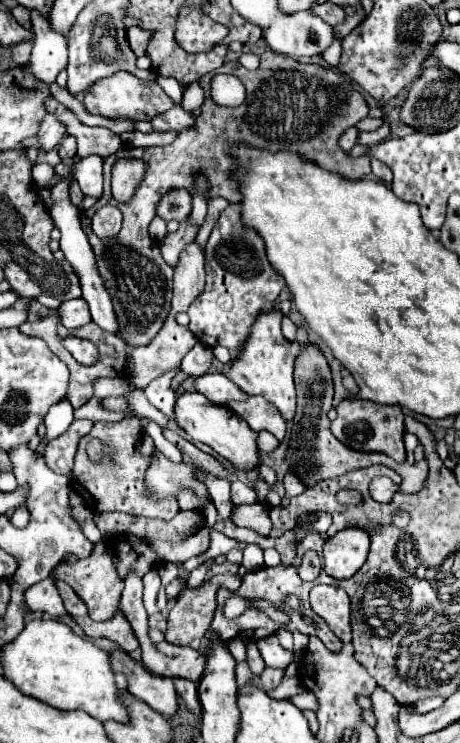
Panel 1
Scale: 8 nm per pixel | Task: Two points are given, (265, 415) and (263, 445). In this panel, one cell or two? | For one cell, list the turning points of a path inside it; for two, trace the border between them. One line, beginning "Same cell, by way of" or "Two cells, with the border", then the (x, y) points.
Two cells, with the border (257, 432), (263, 430), (269, 431), (270, 433), (273, 433), (273, 436), (277, 437), (277, 440), (279, 440), (279, 442)

